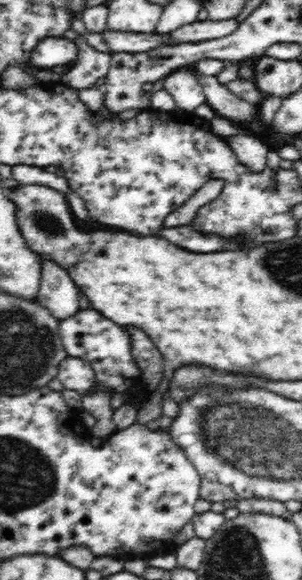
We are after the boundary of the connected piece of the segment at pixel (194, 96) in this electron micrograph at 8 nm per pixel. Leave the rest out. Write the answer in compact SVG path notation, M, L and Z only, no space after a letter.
M192 65L184 66L163 78L163 89L173 96L176 109L193 114L197 107L208 103L201 84L196 79L199 74Z

